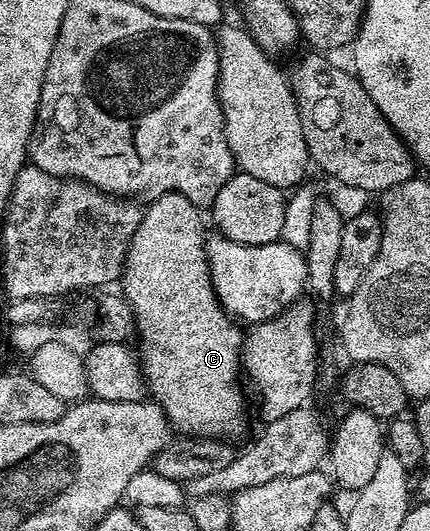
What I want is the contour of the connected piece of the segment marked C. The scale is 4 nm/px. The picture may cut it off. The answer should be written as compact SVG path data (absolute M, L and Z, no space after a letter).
M176 192L159 196L146 205L141 222L131 239L131 245L127 248L127 259L121 273L121 285L123 284L121 296L132 310L134 323L137 325L137 337L139 336L140 342L143 343L143 349L138 349L137 359L143 369L146 391L149 393L150 399L162 408L172 429L176 433L187 432L183 434L191 438L232 438L231 436L241 435L243 427L247 424L247 400L243 397L242 386L239 385L239 376L241 378L240 356L243 352L245 332L238 328L240 325L228 315L215 294L214 284L211 281L210 264L207 261L203 220L199 216L202 216L201 209L193 202L189 202L189 198Z

